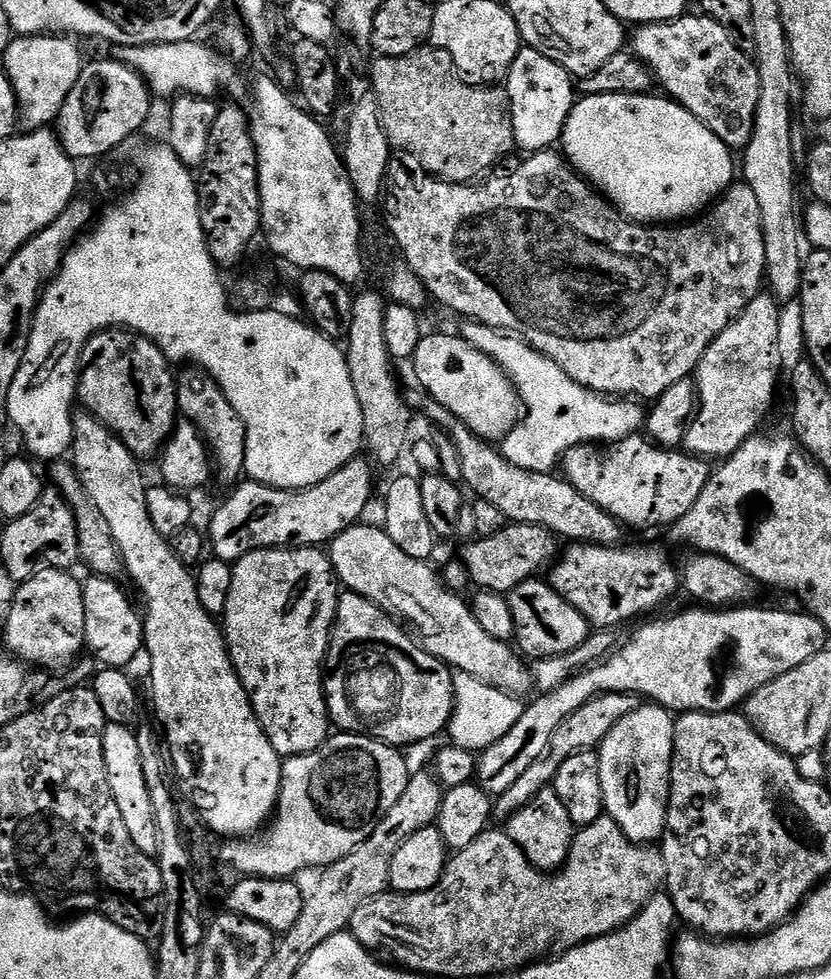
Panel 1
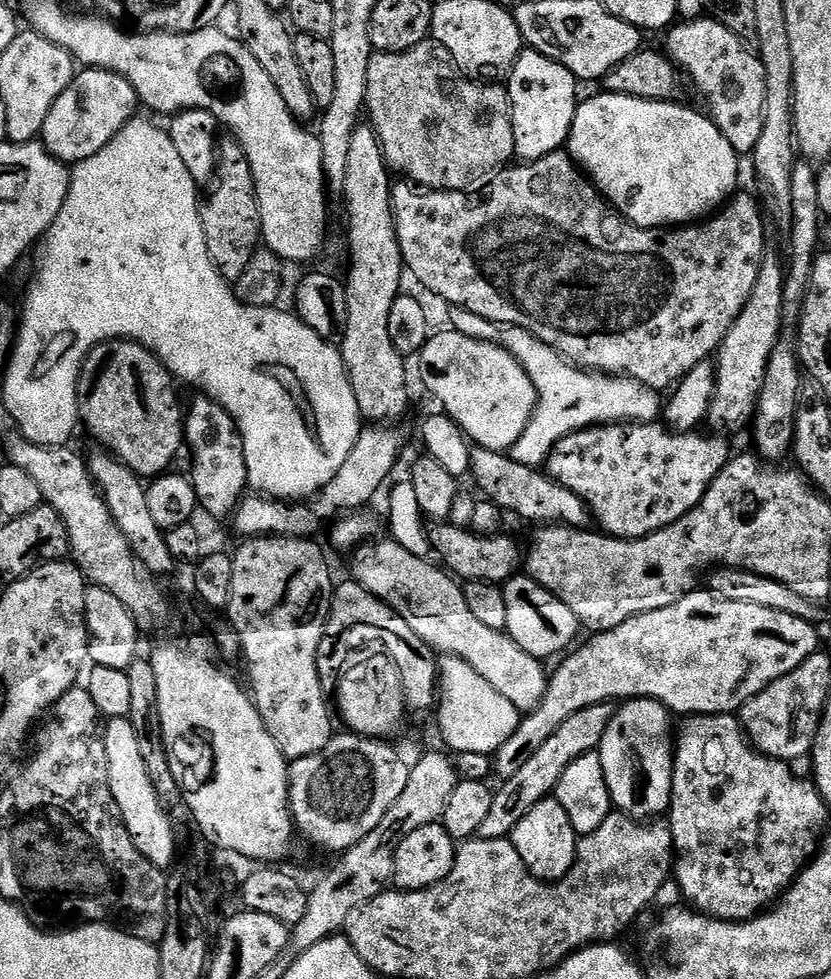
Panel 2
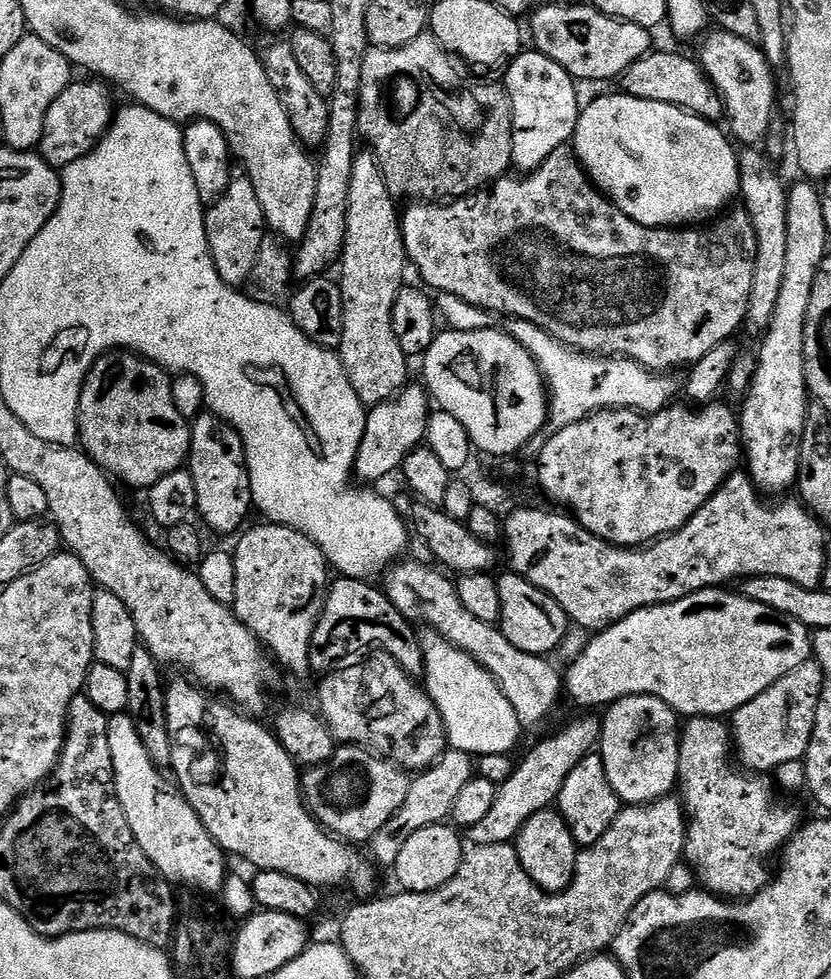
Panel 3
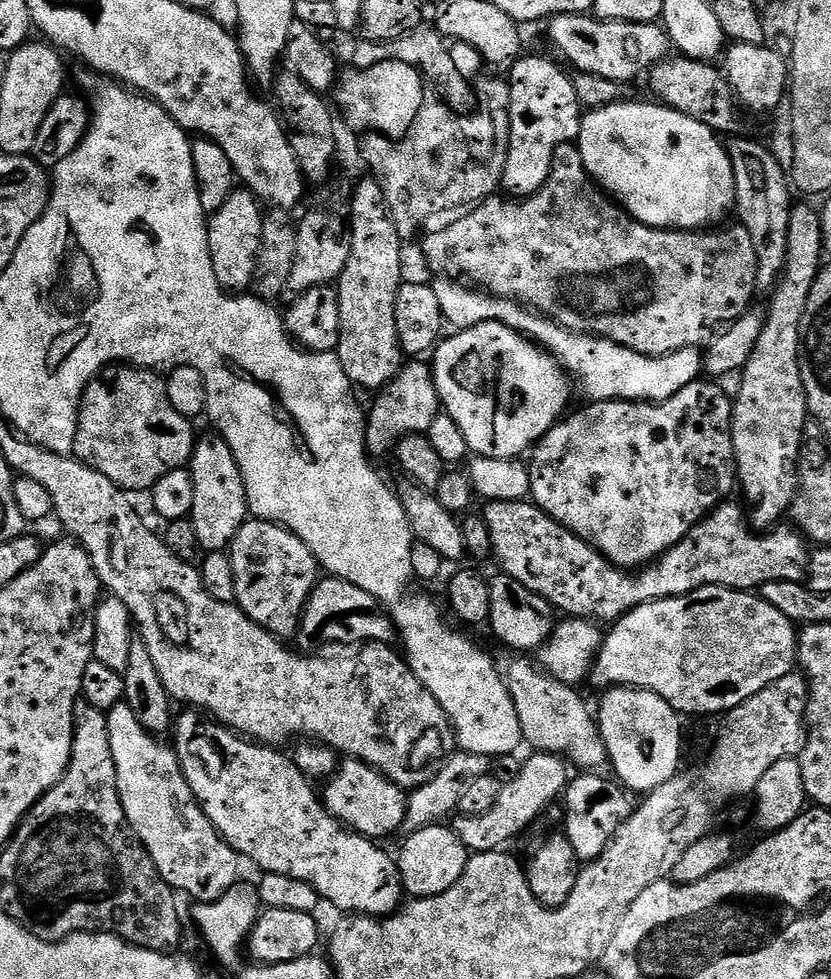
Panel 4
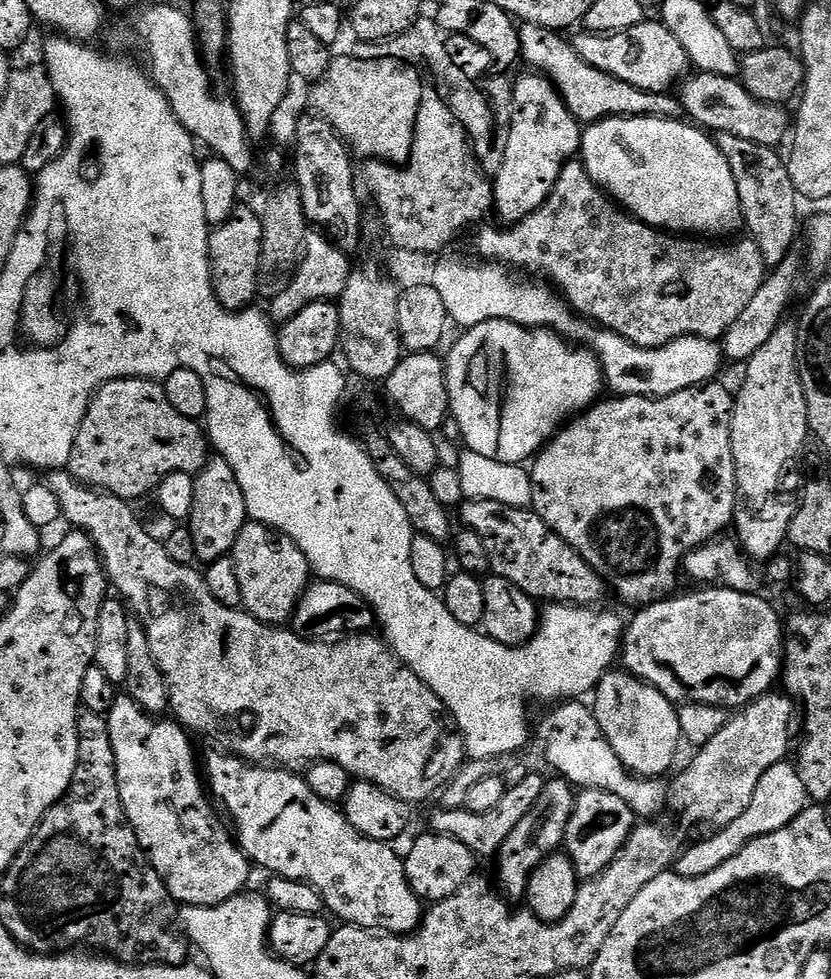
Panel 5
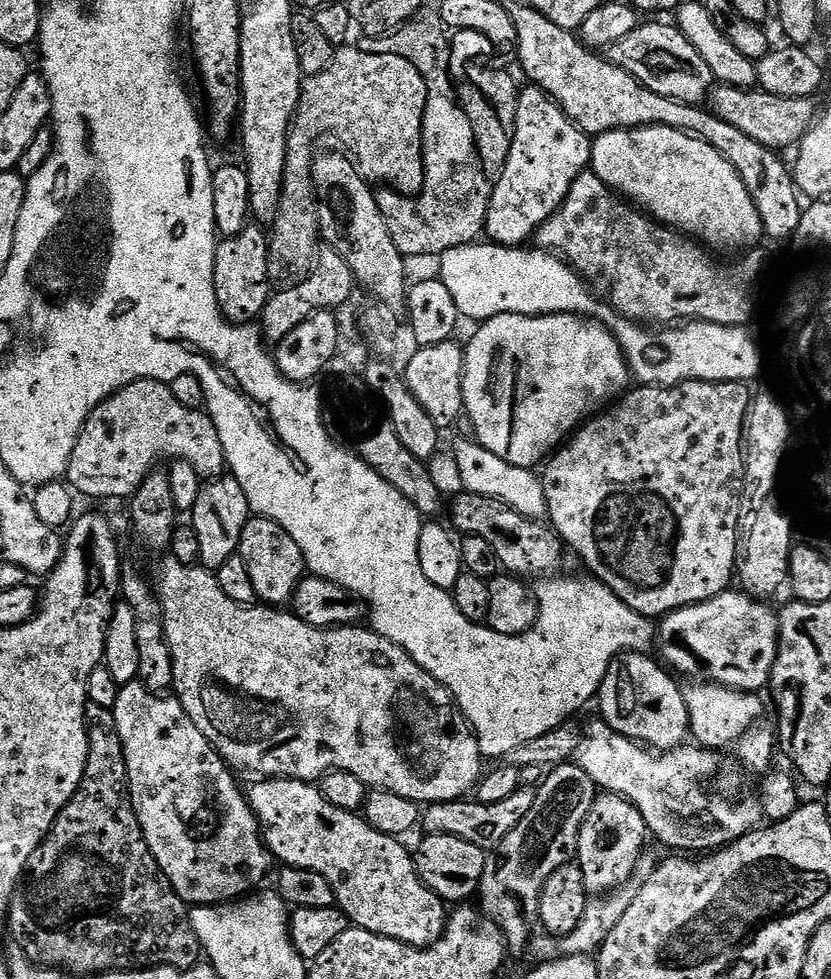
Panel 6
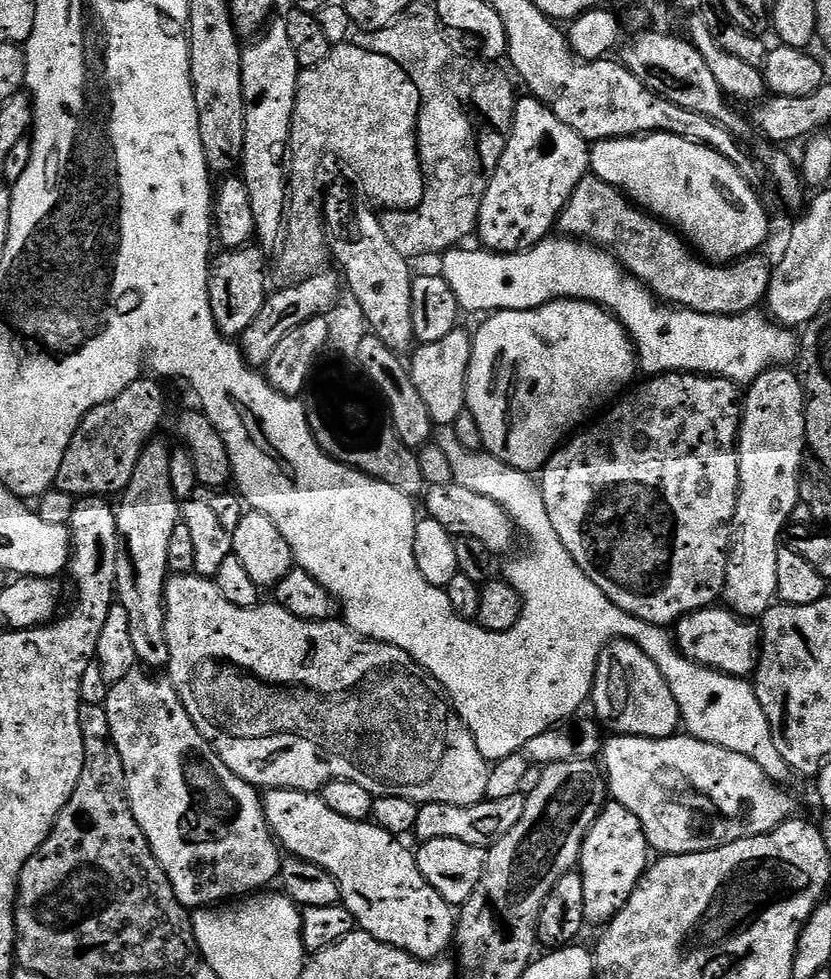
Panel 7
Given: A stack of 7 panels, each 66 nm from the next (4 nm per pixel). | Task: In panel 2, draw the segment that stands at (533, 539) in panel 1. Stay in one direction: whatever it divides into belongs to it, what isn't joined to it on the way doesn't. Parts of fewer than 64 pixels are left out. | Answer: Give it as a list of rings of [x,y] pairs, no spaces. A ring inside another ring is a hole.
[[[436,522],[431,525],[428,543],[433,553],[437,552],[439,563],[453,577],[461,581],[481,580],[487,584],[503,585],[504,581],[517,575],[522,564],[522,548],[501,534],[491,538],[476,535],[468,528],[455,528],[449,522]],[[461,576],[461,577],[460,577]]]

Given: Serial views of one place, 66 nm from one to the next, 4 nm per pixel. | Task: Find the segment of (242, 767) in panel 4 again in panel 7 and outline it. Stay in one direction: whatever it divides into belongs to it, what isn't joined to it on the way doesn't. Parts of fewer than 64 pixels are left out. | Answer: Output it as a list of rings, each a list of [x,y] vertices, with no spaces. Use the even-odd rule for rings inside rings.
[[[274,788],[263,797],[263,801],[268,827],[272,829],[277,844],[289,857],[309,860],[332,875],[340,887],[340,903],[350,910],[359,931],[378,938],[378,942],[386,942],[391,948],[409,952],[419,960],[441,959],[447,953],[444,951],[453,947],[457,913],[453,905],[448,904],[446,898],[426,882],[426,878],[422,878],[413,849],[408,849],[403,839],[392,836],[374,822],[351,820],[342,818],[342,814],[334,814],[334,810],[326,806],[323,795],[314,792]]]

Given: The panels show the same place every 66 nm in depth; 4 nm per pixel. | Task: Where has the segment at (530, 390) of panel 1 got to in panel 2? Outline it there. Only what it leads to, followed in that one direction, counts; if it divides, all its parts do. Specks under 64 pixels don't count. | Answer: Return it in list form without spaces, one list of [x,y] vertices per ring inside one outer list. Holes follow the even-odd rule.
[[[452,308],[451,331],[466,334],[466,338],[485,340],[498,344],[516,359],[526,370],[536,391],[536,409],[518,442],[510,449],[514,462],[522,466],[540,468],[547,465],[548,456],[562,438],[584,428],[594,428],[597,424],[651,424],[662,416],[661,393],[628,376],[610,376],[602,372],[589,372],[569,364],[552,347],[544,344],[534,334],[522,330],[522,326],[510,326],[502,322],[490,322],[470,314],[465,308]]]

